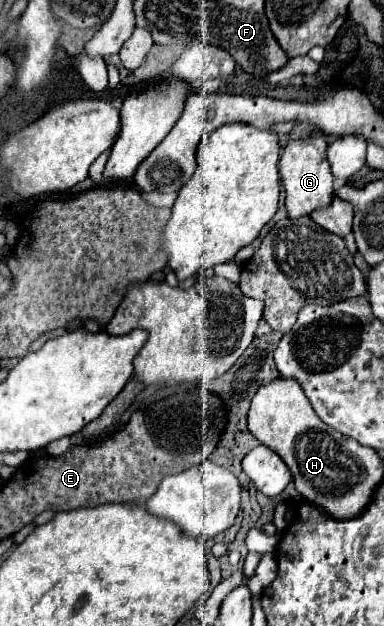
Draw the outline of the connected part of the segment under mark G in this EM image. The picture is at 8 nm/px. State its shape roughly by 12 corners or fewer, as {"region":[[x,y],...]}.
{"region":[[326,139],[290,141],[280,177],[290,219],[332,205]]}

